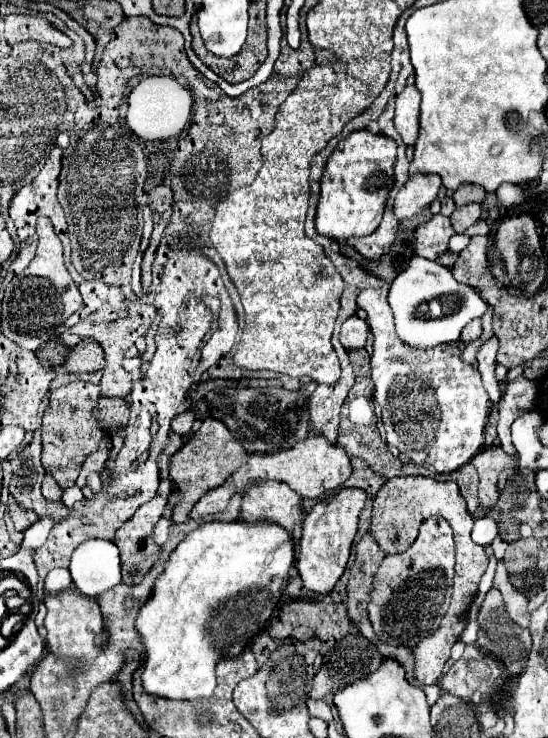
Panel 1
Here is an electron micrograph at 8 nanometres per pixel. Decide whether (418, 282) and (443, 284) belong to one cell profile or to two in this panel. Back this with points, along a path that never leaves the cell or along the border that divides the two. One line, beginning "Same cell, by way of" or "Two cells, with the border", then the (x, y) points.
Same cell, by way of (430, 287)

